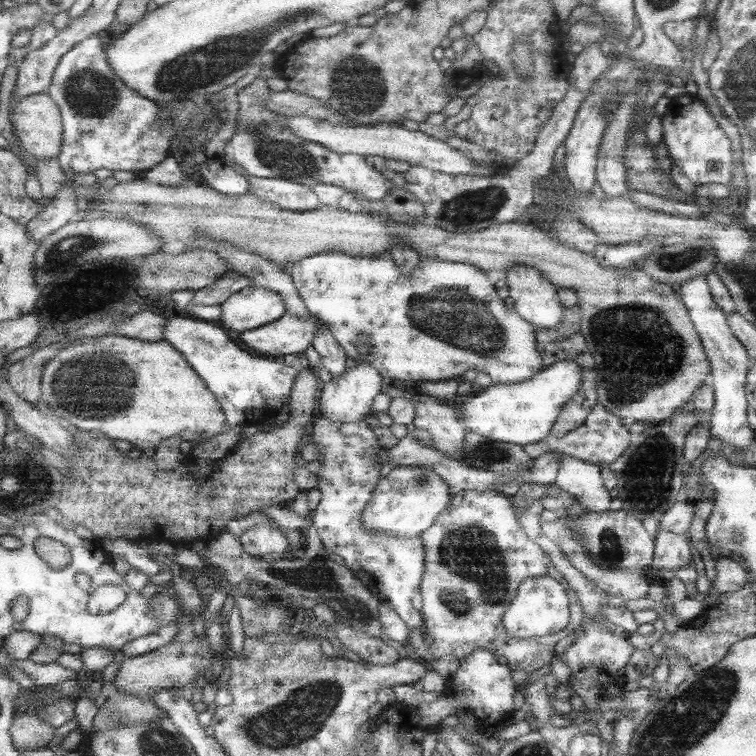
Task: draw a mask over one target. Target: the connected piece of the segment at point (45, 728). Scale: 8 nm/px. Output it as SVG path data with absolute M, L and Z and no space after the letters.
M19 713L12 728L20 751L43 750L56 738L56 727L38 715Z

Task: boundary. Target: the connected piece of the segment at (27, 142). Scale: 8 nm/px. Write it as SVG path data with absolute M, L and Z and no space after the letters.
M49 92L20 99L13 108L13 123L23 148L32 156L47 161L62 154L65 133L63 111Z

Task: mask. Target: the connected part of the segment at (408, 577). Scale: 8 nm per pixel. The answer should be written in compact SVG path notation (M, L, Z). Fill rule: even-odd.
M319 416L314 422L313 435L309 442L317 444L317 447L321 448L319 461L324 465L324 470L319 474L319 487L323 490L323 499L312 516L310 536L322 537L326 548L331 553L340 555L345 561L345 565L356 573L358 580L364 583L376 598L379 598L383 603L388 603L391 609L407 623L409 633L414 628L422 631L422 615L420 611L412 607L412 598L418 593L424 572L425 548L422 539L420 537L393 537L378 531L368 530L363 525L363 510L380 482L381 460L377 457L377 452L382 446L379 444L377 436L374 436L374 432L370 430L370 426L366 424L364 419L341 423Z

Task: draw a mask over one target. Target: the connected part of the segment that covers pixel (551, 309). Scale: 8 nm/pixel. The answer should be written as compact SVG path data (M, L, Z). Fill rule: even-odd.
M514 266L506 272L509 296L514 300L514 309L519 316L535 328L556 329L562 323L562 314L565 309L558 298L558 287L532 267Z

